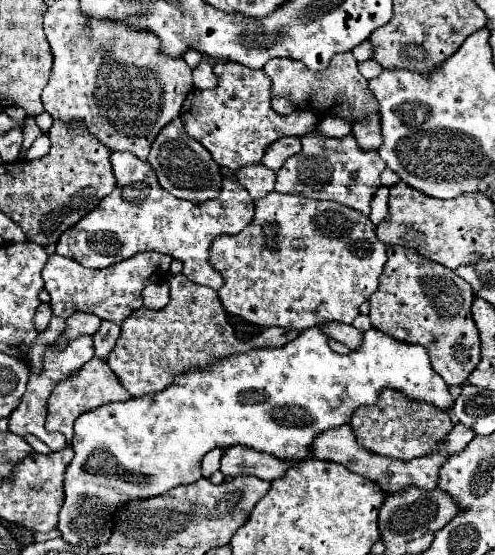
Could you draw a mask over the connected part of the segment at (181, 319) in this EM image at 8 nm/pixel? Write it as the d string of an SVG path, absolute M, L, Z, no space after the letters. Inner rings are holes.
M182 274L170 278L170 302L162 310L138 308L122 324L120 338L108 358L108 366L118 376L120 384L132 396L146 396L158 392L172 382L180 372L190 370L192 366L204 366L210 358L230 356L238 352L248 352L250 348L260 346L282 346L294 340L300 332L286 328L266 328L262 334L254 336L248 342L242 342L234 336L234 330L224 314L218 294L208 286L198 286Z

